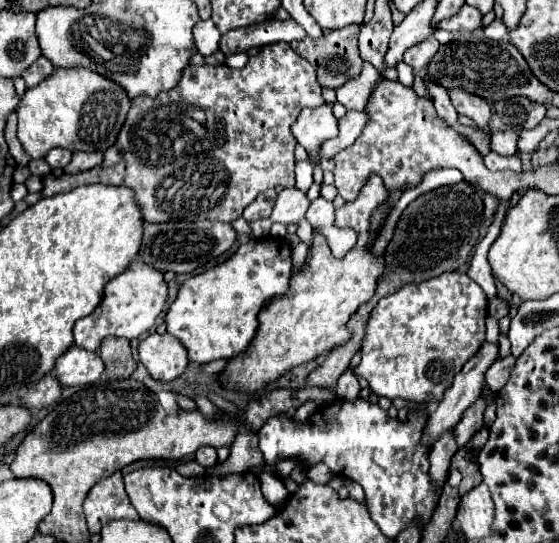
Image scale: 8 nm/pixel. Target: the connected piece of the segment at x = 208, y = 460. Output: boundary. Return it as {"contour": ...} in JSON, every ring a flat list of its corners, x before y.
{"contour":[[203,446,203,448,199,448,199,450,195,452,195,460,197,460,203,468,211,468,211,466,217,464,217,452,215,452,215,448,211,448,211,446]]}

